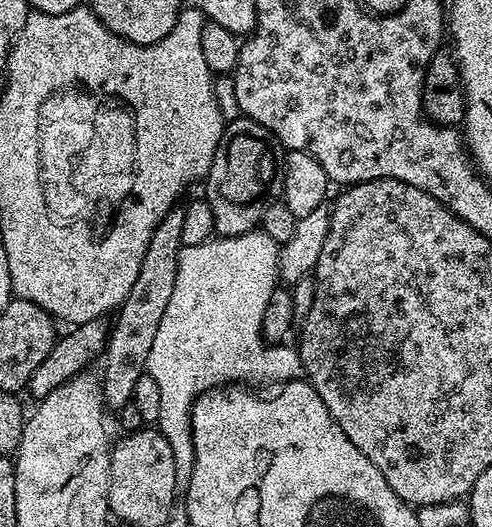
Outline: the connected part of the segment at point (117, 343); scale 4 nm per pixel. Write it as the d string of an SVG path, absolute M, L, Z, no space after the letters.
M171 209L167 212L167 216L163 216L163 220L159 220L151 236L151 244L147 244L147 256L143 256L139 276L135 276L135 284L131 284L131 292L127 292L125 301L116 311L117 324L112 325L103 353L105 378L100 379L101 396L104 405L110 411L113 409L113 412L119 412L131 402L135 384L139 384L139 376L147 373L151 344L155 340L155 332L159 332L159 320L163 320L163 312L167 312L171 292L175 289L182 236L183 209Z

